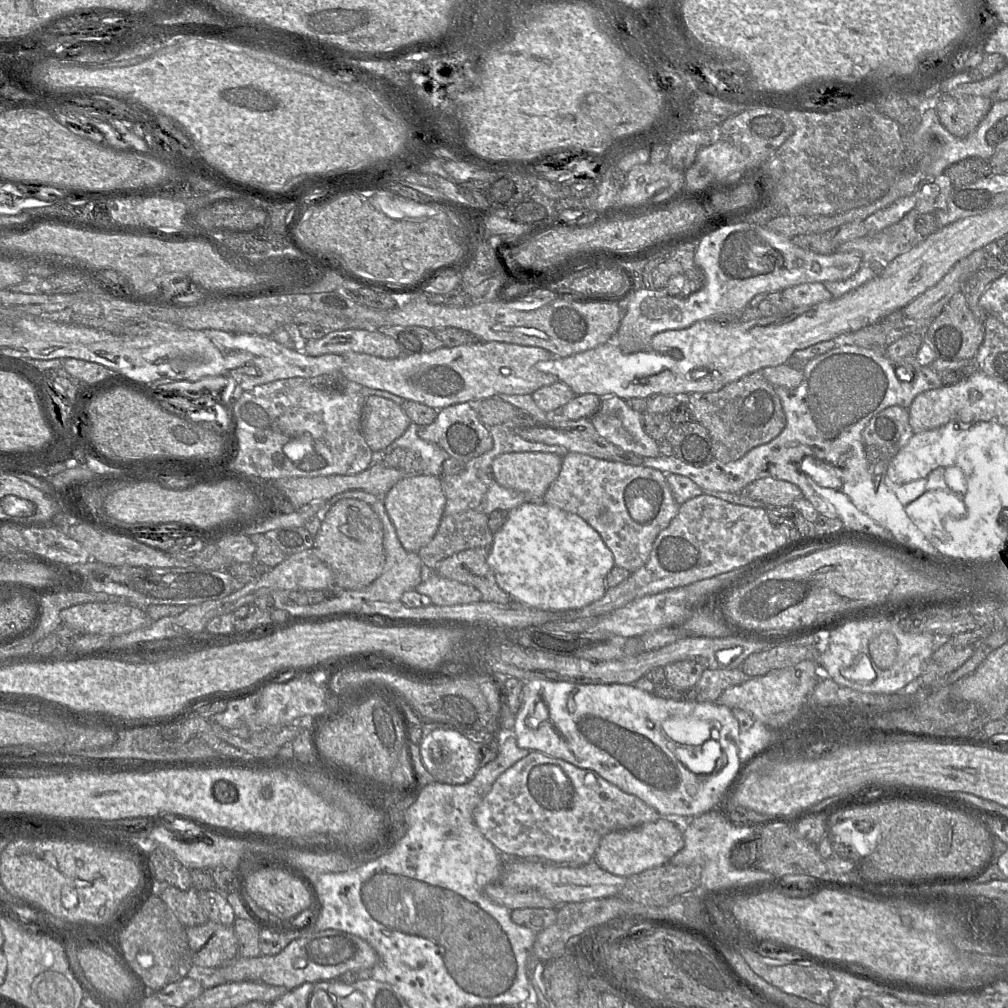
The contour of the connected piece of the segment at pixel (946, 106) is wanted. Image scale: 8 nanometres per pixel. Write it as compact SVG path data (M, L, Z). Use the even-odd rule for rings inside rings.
M944 94L936 105L936 112L941 124L952 135L963 138L977 128L992 103L984 96Z

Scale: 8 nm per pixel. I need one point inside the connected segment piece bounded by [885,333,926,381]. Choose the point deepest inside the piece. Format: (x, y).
(902, 353)

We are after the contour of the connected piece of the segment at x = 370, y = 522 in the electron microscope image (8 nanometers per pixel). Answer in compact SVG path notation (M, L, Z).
M355 498L334 503L314 537L313 550L334 575L334 589L362 589L378 578L385 565L382 523L372 505Z

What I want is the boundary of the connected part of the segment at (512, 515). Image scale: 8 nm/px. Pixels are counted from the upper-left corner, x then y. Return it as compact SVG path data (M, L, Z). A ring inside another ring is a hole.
M526 501L508 511L505 523L494 533L488 563L498 585L512 600L543 610L566 610L588 605L605 594L606 576L615 560L600 534L579 515L544 501Z

